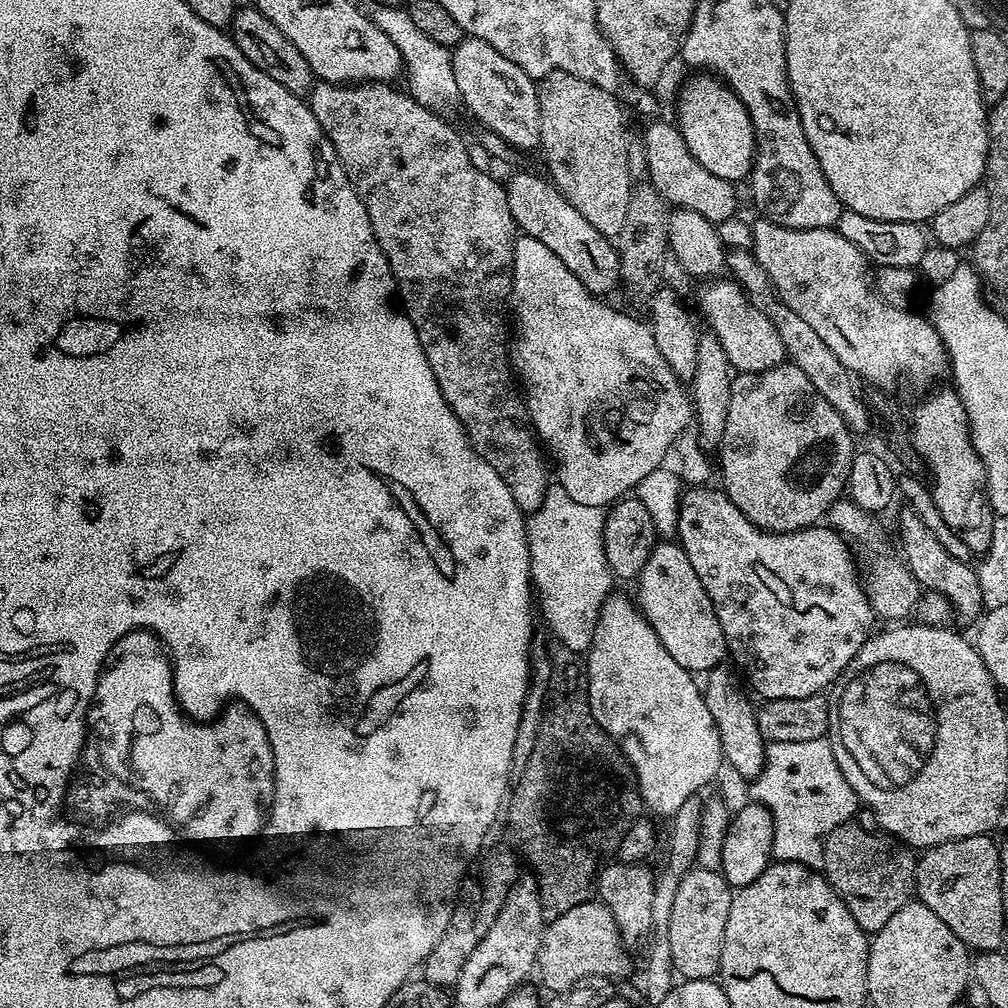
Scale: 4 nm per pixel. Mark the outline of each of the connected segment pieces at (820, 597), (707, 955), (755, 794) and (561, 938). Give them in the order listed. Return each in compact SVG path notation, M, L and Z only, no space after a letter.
M688 486L683 489L676 533L678 542L686 550L686 558L690 558L690 566L694 566L694 574L698 574L702 586L706 586L706 594L710 594L710 602L714 602L722 634L728 643L728 656L736 659L735 667L742 673L751 691L764 700L806 698L823 693L825 689L835 684L836 679L840 677L840 671L852 661L858 650L862 650L862 646L874 632L874 627L872 628L874 613L860 584L860 573L848 541L831 526L813 526L793 532L768 532L765 528L754 526L754 522L750 522L750 518L746 518L746 514L742 514L742 510L738 510L738 506L734 506L734 502L730 502L730 498L719 487L710 487Z
M692 866L680 877L670 913L671 957L677 977L684 980L711 980L719 973L722 938L726 934L726 918L730 918L730 902L733 895L734 890L719 871Z
M826 738L768 744L764 768L749 786L749 797L766 806L774 818L773 857L817 870L824 866L825 838L831 830L853 819L860 808Z
M593 898L566 910L566 914L558 914L547 921L541 938L538 974L540 970L540 980L549 988L549 993L569 992L576 985L591 981L591 976L616 976L619 972L626 971L628 956L624 951L626 945L620 939L610 910L599 899Z

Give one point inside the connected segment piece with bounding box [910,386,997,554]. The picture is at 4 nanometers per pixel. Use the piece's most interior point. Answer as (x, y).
(939, 431)

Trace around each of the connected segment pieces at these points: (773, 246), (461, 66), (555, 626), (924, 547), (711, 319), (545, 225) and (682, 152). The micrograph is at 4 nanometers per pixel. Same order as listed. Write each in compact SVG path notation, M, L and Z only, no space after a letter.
M763 218L753 219L751 225L754 234L751 251L762 270L766 270L772 279L780 301L790 306L794 314L802 314L802 319L826 341L826 346L838 354L842 366L846 366L861 381L869 380L869 385L892 390L903 376L916 384L928 384L949 371L948 351L927 315L920 313L919 316L919 311L895 308L886 303L870 279L868 257L858 250L858 246L854 246L854 242L846 242L846 238L842 238L835 228L798 230Z
M468 36L461 40L452 50L452 60L461 103L481 123L480 126L502 136L516 150L537 149L541 128L539 87L535 79L528 76L520 66L515 66L505 55L499 54L494 46L476 37Z
M556 482L546 490L542 506L526 520L528 557L539 613L541 610L549 630L556 635L555 643L581 654L592 645L602 606L614 592L614 577L604 549L605 515L603 508L574 502Z
M909 508L902 509L898 516L898 530L900 542L904 548L902 556L908 569L914 574L915 580L923 589L940 594L946 594L951 598L953 611L960 617L975 619L983 611L982 590L979 587L975 569L964 560L955 558L947 553L946 546L934 537L927 529L926 524L918 518L915 511Z
M709 279L699 286L700 312L708 323L705 324L707 331L712 332L718 342L722 342L722 350L726 350L726 358L737 373L761 372L785 363L782 338L778 338L774 322L770 322L770 318L766 318L766 314L762 314L762 310L754 306L754 302L750 302L750 298L735 279Z
M520 172L512 181L507 181L508 205L513 222L523 235L538 238L538 242L545 244L549 250L554 250L554 254L562 258L566 270L578 277L582 286L586 286L586 290L590 290L594 296L603 297L604 292L621 283L620 253L616 251L615 243L609 237L598 234L598 230L594 230L594 226L590 226L590 222L586 222L586 218L582 218L582 214L578 214L578 210L574 210L570 202L566 202L566 198L557 190L551 179L541 176L535 176L532 172Z
M651 121L642 139L646 150L649 183L656 192L673 207L686 208L702 214L706 220L715 224L737 215L737 188L731 181L711 174L710 170L700 162L686 146L680 134L680 129L673 123Z

